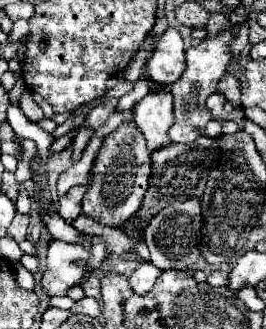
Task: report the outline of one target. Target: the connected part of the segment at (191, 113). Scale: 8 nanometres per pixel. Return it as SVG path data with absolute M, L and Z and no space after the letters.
M220 31L214 37L202 39L200 45L186 49L186 71L184 75L170 85L170 91L174 95L174 127L170 129L172 143L192 143L198 139L204 131L204 125L210 121L210 111L204 109L204 101L208 95L214 93L220 77L226 73L226 67L232 57L232 41L236 39L234 31Z

